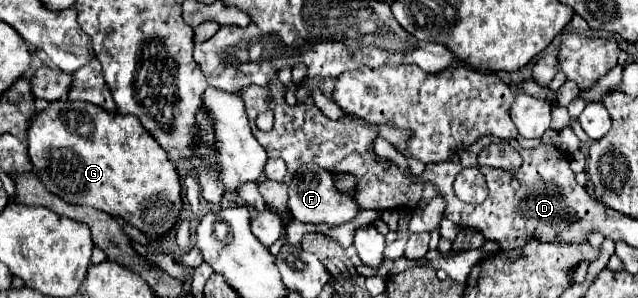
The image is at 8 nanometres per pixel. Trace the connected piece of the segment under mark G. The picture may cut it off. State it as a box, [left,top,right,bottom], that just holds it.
[27,99,181,237]

